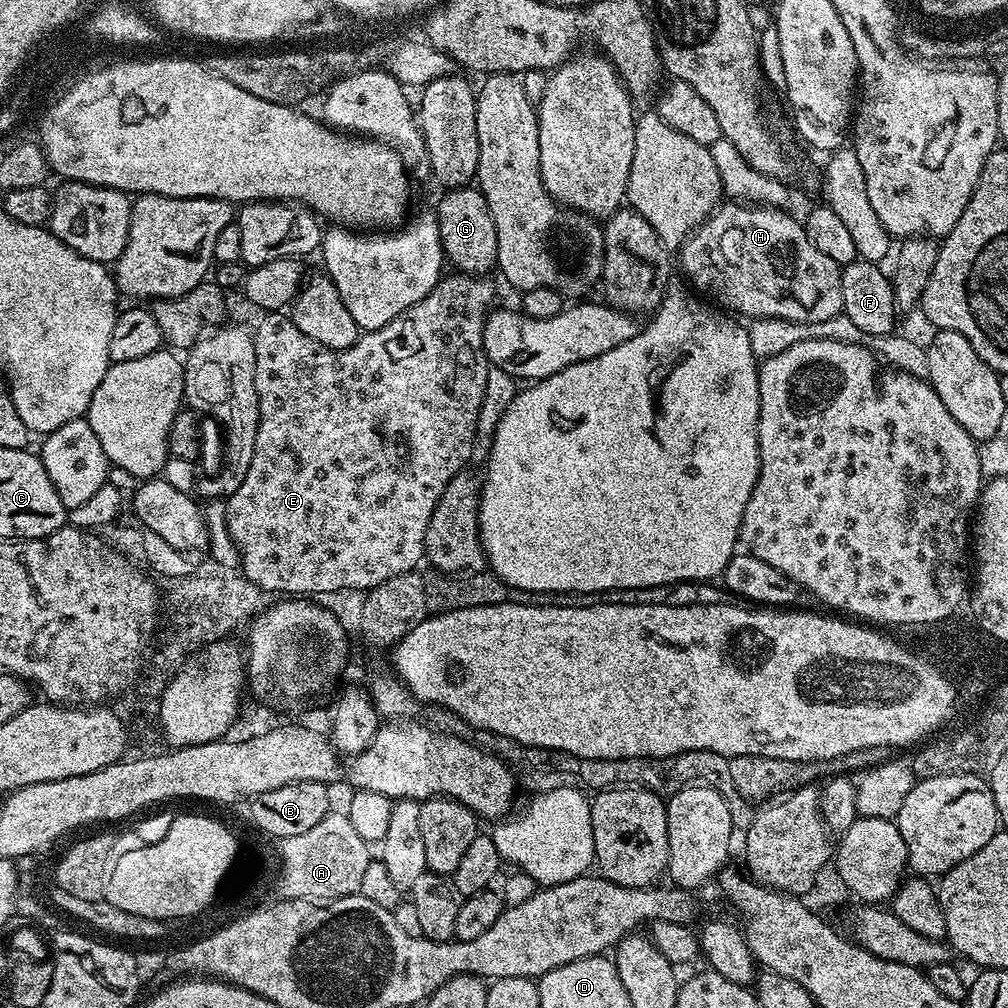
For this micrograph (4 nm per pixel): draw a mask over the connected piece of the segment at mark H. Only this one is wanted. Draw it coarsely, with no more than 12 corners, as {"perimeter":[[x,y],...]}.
{"perimeter":[[721,203],[678,255],[737,317],[843,313],[841,265],[783,207]]}

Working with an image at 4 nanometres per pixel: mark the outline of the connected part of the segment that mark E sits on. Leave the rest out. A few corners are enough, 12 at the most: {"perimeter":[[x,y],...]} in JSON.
{"perimeter":[[496,288],[346,350],[252,332],[222,511],[267,594],[417,571],[478,440]]}

